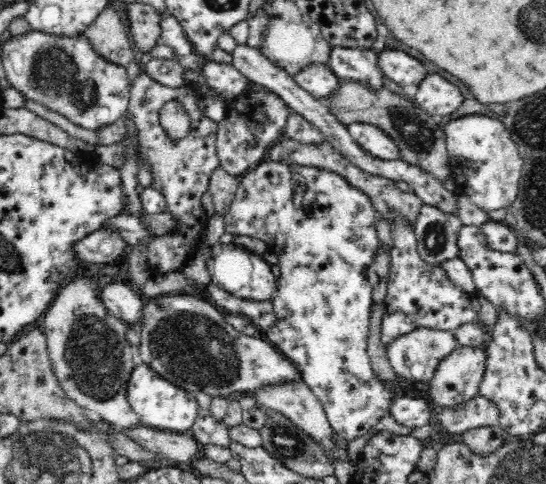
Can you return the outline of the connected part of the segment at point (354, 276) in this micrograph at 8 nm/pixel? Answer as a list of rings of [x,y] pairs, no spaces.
[[[265,159],[242,176],[225,216],[225,232],[250,236],[267,243],[280,264],[277,292],[271,299],[275,324],[263,337],[301,372],[303,381],[320,400],[333,431],[346,443],[370,433],[389,413],[395,396],[376,378],[367,353],[372,286],[367,269],[378,251],[377,212],[367,193],[350,185],[339,173],[308,165]]]

